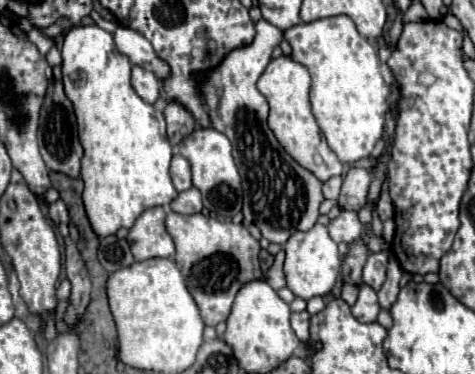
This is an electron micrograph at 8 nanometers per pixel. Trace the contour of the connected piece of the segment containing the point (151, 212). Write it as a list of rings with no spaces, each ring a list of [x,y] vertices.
[[[154,207],[144,211],[128,233],[128,245],[136,261],[174,257],[174,241],[164,225],[164,209]]]

